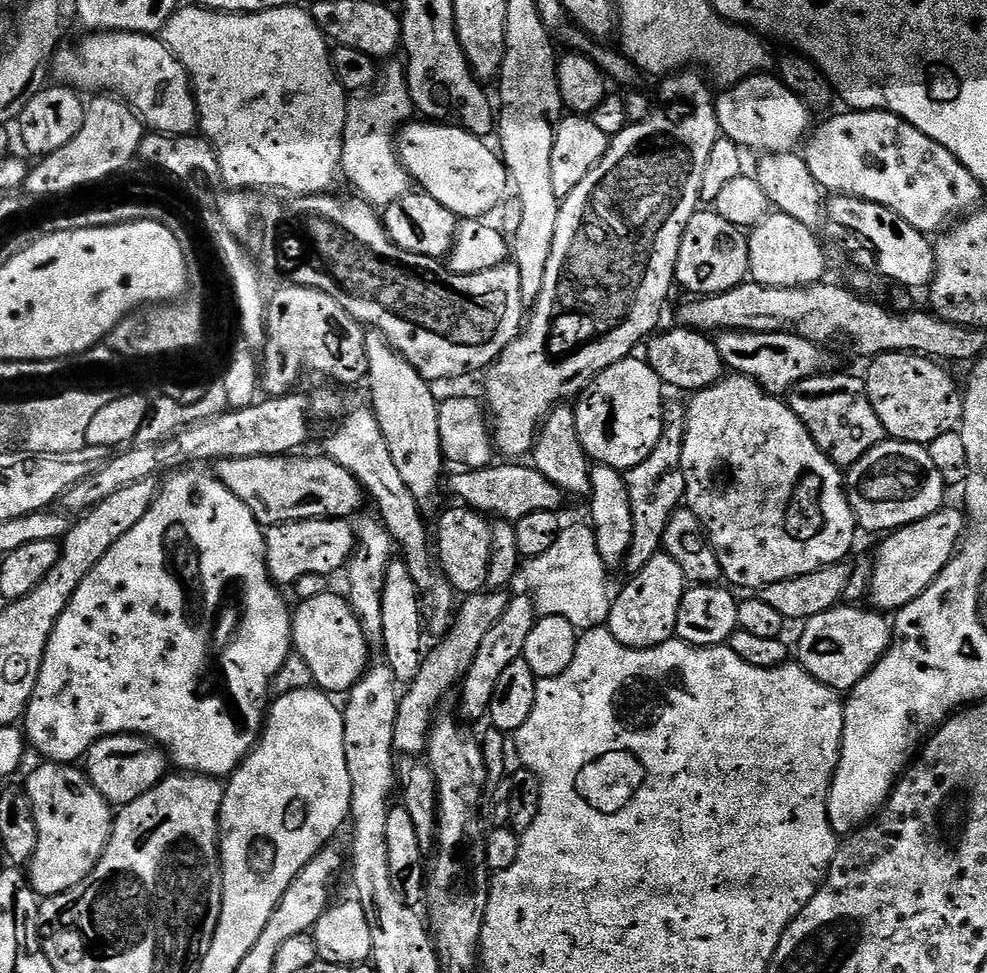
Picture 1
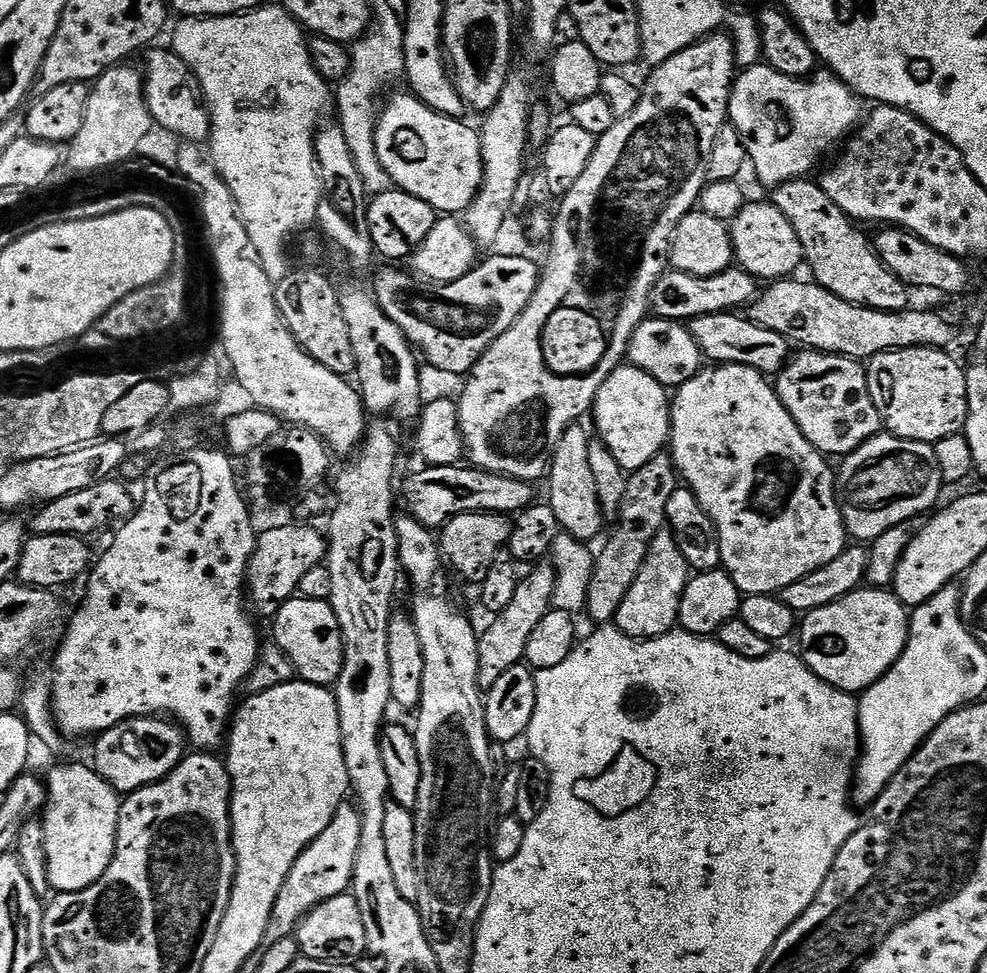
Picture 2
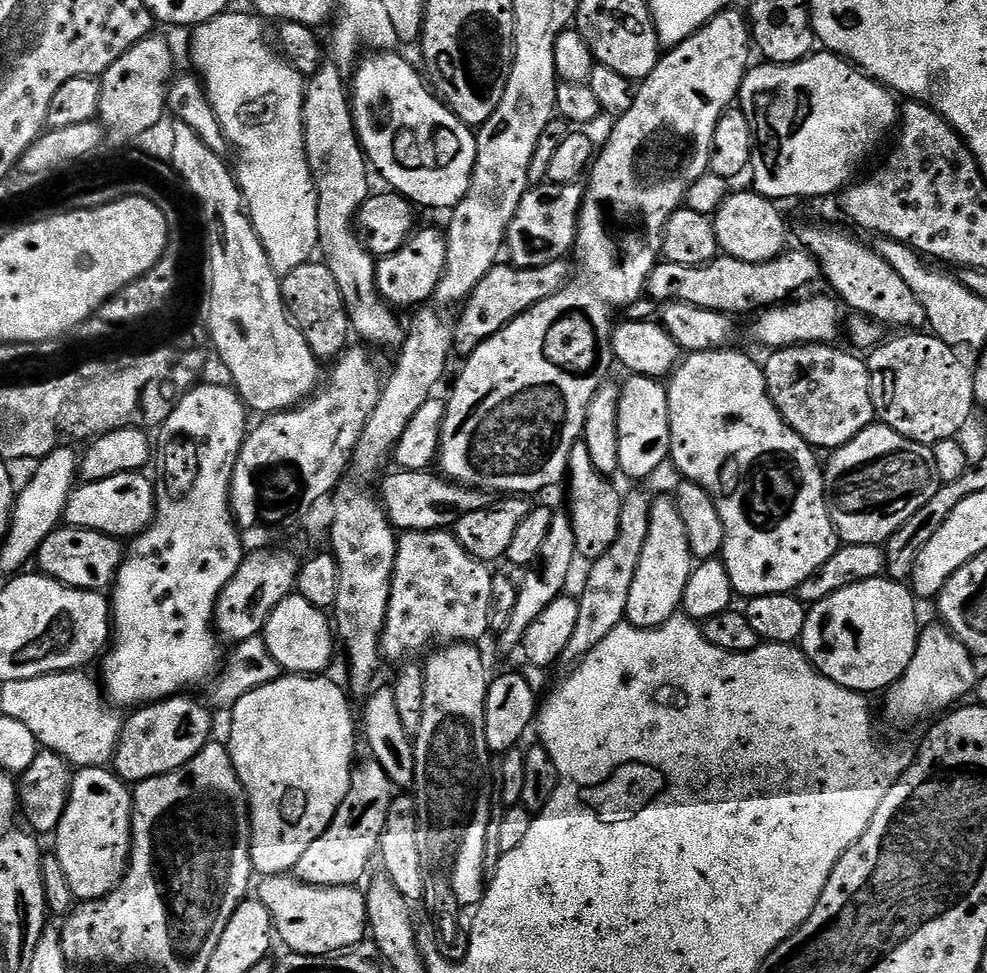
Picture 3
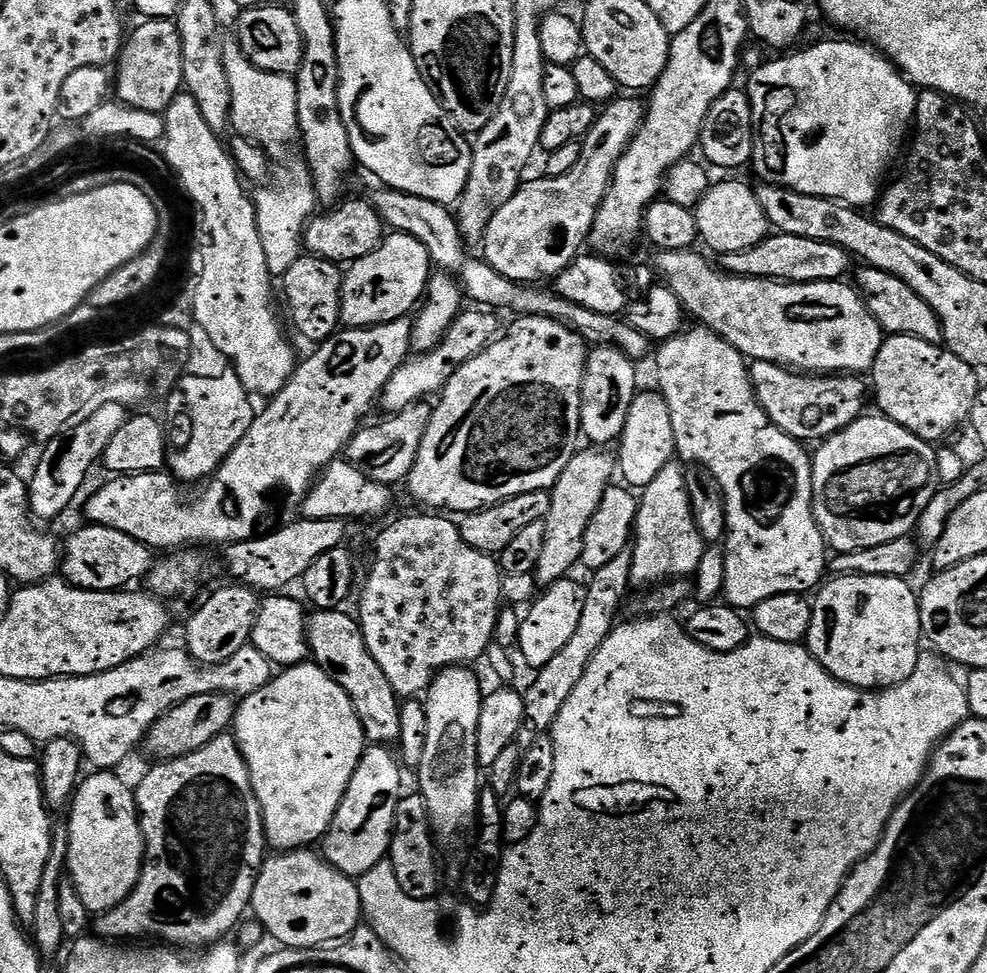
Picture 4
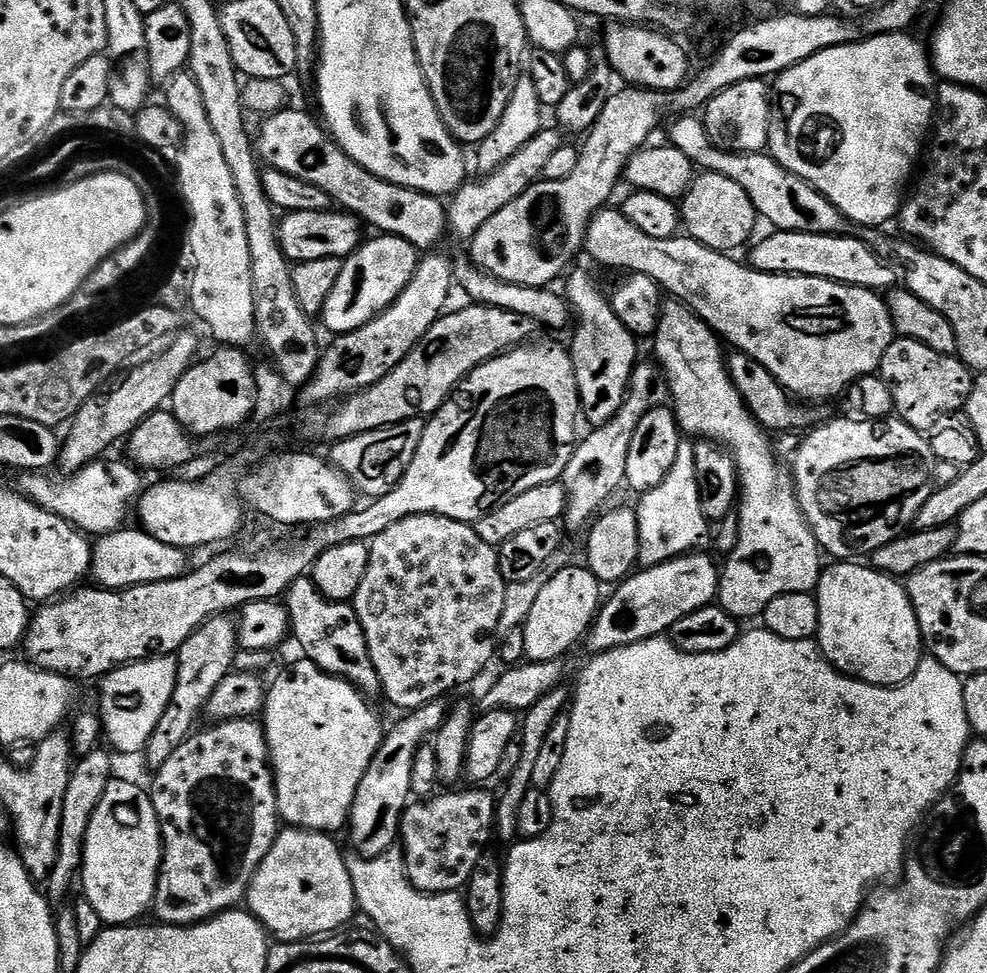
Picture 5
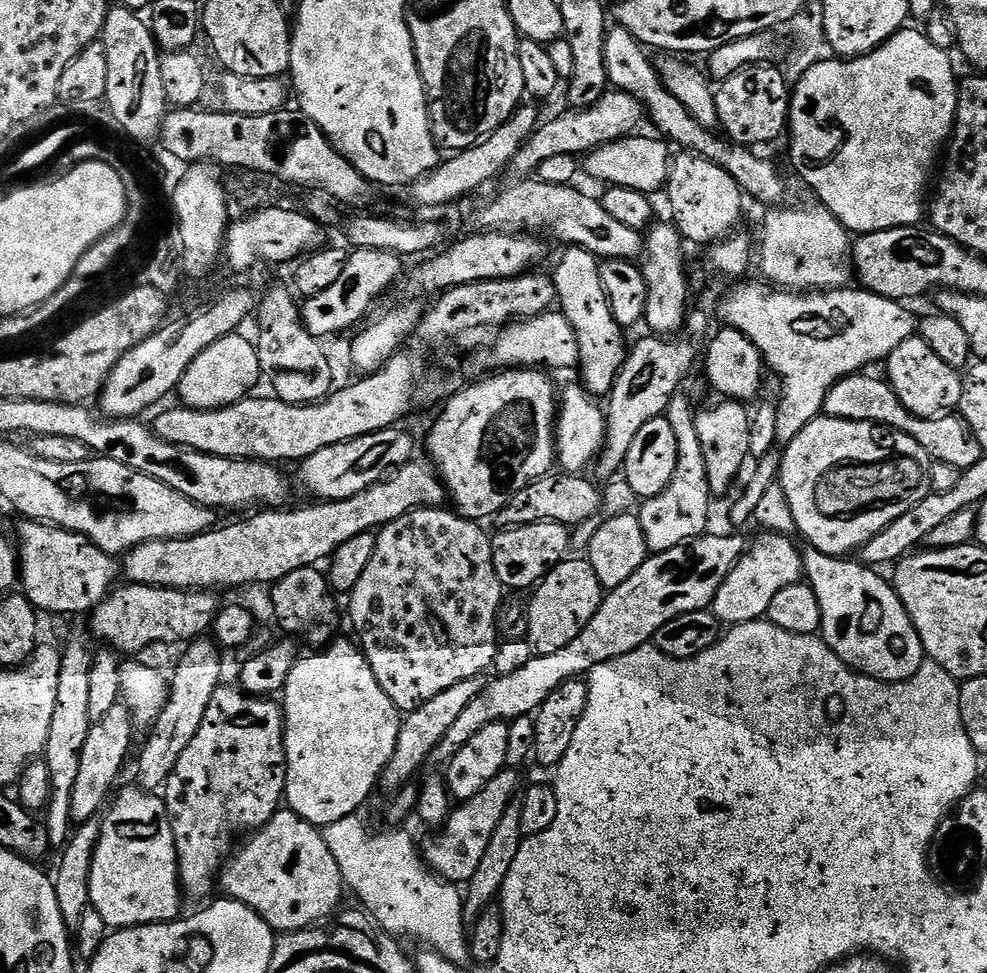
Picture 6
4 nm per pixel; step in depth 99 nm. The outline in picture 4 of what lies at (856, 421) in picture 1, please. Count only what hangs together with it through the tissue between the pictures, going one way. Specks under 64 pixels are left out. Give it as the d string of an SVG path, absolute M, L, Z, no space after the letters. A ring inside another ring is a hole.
M765 360L755 361L751 365L752 389L756 391L756 401L762 406L762 410L777 424L788 436L795 440L809 442L823 442L829 436L838 434L844 428L849 428L853 422L865 415L864 403L869 403L870 392L859 375L856 374L801 374L791 368L785 368L783 364L771 364Z

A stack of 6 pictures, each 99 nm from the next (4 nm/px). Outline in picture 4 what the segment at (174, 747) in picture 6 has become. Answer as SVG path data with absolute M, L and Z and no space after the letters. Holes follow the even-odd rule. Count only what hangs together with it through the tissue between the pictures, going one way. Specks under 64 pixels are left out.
M228 582L225 588L210 593L205 598L204 605L188 620L188 629L184 632L188 639L188 653L203 665L221 664L234 658L234 654L238 654L238 650L242 650L242 646L251 641L254 622L258 622L261 599L261 593L257 589L239 582Z

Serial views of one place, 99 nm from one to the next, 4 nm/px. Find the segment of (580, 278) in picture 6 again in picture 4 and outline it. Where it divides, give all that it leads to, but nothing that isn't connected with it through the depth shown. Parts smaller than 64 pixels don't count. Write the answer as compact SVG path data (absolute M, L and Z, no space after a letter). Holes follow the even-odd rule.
M596 346L589 351L584 381L580 383L580 430L589 445L612 446L619 441L638 391L636 368L633 360L617 348Z

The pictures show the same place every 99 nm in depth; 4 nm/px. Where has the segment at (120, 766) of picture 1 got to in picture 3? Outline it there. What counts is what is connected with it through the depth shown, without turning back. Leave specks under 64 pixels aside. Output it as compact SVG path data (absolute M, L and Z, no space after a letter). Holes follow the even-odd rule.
M177 694L167 700L137 707L133 711L136 713L123 721L114 757L114 771L121 780L135 786L144 780L170 774L186 766L186 762L190 762L190 758L198 755L213 739L209 705L199 704L188 696L191 695Z

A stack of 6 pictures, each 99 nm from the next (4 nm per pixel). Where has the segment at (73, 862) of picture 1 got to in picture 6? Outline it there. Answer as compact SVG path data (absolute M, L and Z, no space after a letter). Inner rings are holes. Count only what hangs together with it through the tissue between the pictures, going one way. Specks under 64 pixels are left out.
M139 786L131 787L121 787L103 813L98 846L90 870L91 907L96 908L98 914L102 914L102 918L112 930L137 928L143 924L166 924L181 915L180 872L177 870L176 843L168 811L159 795L145 792Z

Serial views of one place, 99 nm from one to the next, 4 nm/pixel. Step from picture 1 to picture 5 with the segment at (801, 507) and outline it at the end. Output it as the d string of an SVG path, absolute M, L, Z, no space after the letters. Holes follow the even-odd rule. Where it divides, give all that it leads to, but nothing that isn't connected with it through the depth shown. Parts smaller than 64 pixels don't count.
M668 298L663 301L660 309L660 321L654 333L655 340L657 356L655 359L668 379L670 407L676 414L676 422L680 425L681 433L688 438L712 440L723 446L735 462L736 471L740 473L738 546L734 546L734 550L727 553L725 560L728 561L722 564L718 593L719 607L737 618L759 617L765 606L774 598L778 598L778 594L812 592L820 582L822 571L820 543L816 541L816 535L812 533L812 527L804 517L804 511L800 509L793 473L789 469L787 472L783 468L785 465L777 459L769 433L757 424L730 378L726 352L720 349L722 347L720 337L709 328L706 321L695 316L681 300Z

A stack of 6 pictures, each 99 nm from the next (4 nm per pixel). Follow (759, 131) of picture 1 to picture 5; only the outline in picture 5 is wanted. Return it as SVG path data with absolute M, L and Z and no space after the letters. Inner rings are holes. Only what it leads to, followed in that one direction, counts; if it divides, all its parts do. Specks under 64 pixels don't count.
M891 32L881 36L870 36L861 38L854 44L827 48L802 62L798 62L798 66L790 66L790 70L786 70L775 77L770 88L772 117L770 118L770 138L768 139L767 151L786 170L790 170L795 176L802 178L807 184L819 190L853 225L884 224L887 220L895 221L900 205L904 202L906 189L913 179L912 167L915 166L916 159L918 159L918 164L922 153L925 151L926 141L929 139L936 118L937 83L938 77L932 66L929 49L925 45L923 48L908 32Z

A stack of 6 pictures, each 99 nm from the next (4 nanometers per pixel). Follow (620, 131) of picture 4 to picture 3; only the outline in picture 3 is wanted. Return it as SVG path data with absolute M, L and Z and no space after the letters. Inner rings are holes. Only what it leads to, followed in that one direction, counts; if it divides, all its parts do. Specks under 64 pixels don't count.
M537 183L529 187L508 227L506 256L517 268L537 268L567 257L576 243L576 217L584 201L583 183Z

